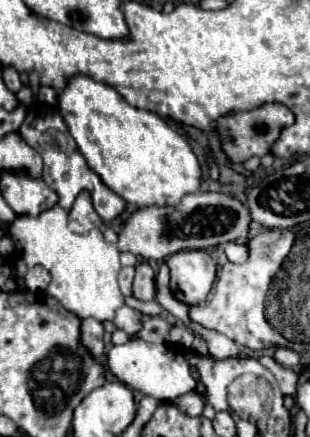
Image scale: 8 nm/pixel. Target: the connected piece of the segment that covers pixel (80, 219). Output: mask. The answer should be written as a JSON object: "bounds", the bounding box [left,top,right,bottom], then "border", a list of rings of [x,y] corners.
{"bounds":[69,192,103,234],"border":[[[81,192],[69,212],[69,228],[77,234],[85,234],[93,228],[99,228],[103,222],[91,204],[89,192]]]}

